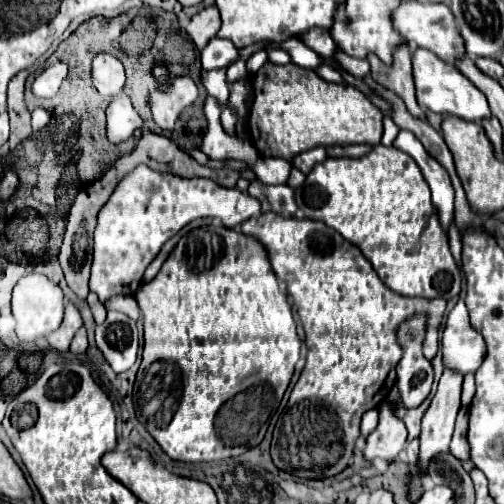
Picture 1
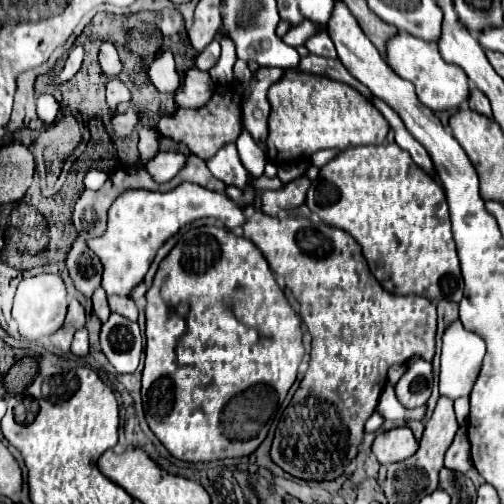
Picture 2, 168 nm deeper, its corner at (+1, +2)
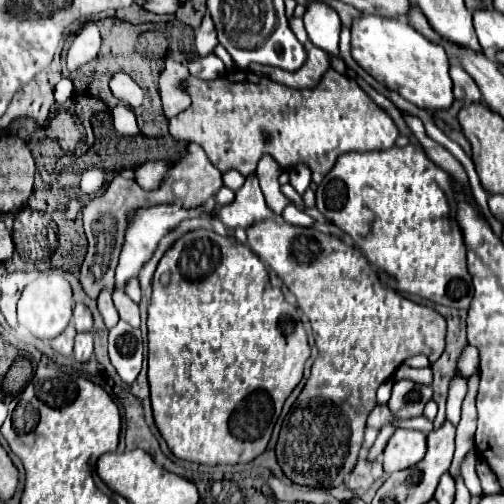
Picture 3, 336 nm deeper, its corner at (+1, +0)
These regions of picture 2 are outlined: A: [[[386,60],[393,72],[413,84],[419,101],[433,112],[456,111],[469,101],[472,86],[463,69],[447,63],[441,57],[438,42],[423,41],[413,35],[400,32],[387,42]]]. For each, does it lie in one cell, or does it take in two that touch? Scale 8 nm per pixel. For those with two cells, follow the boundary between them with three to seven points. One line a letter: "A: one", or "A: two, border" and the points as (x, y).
A: one

